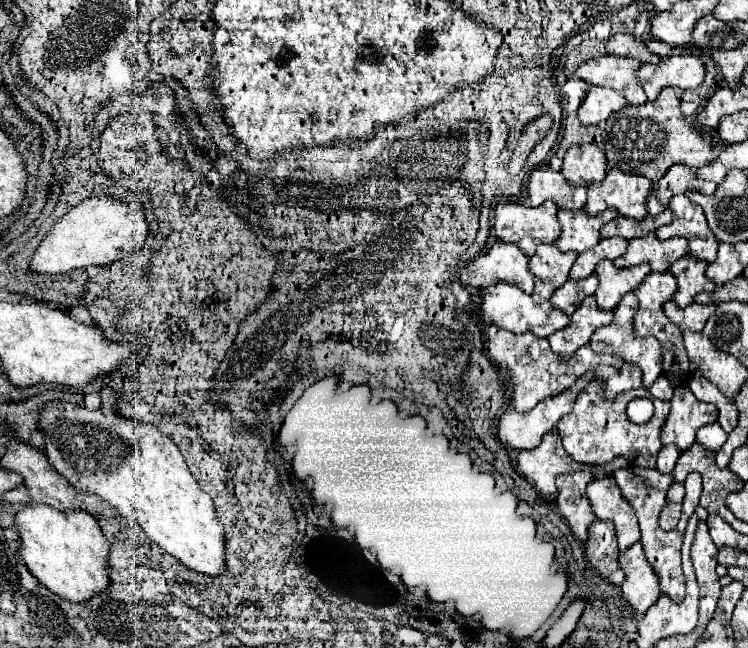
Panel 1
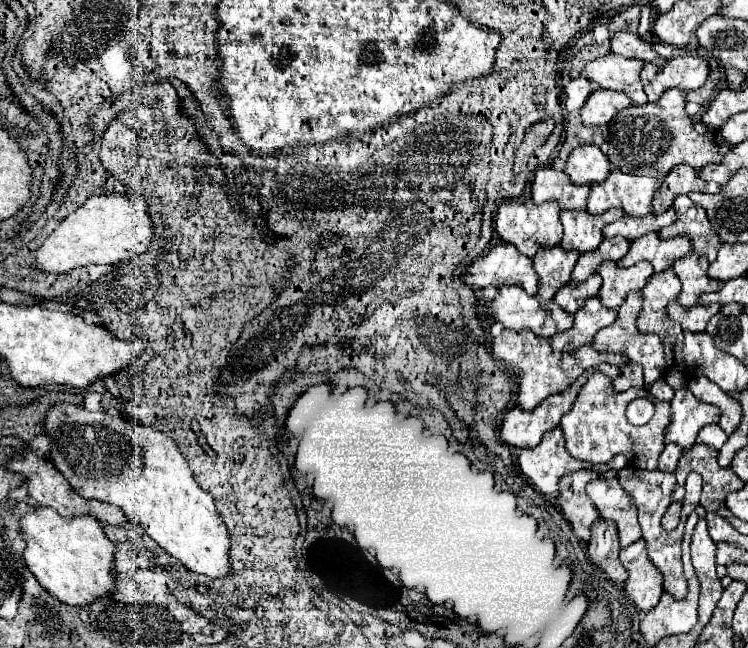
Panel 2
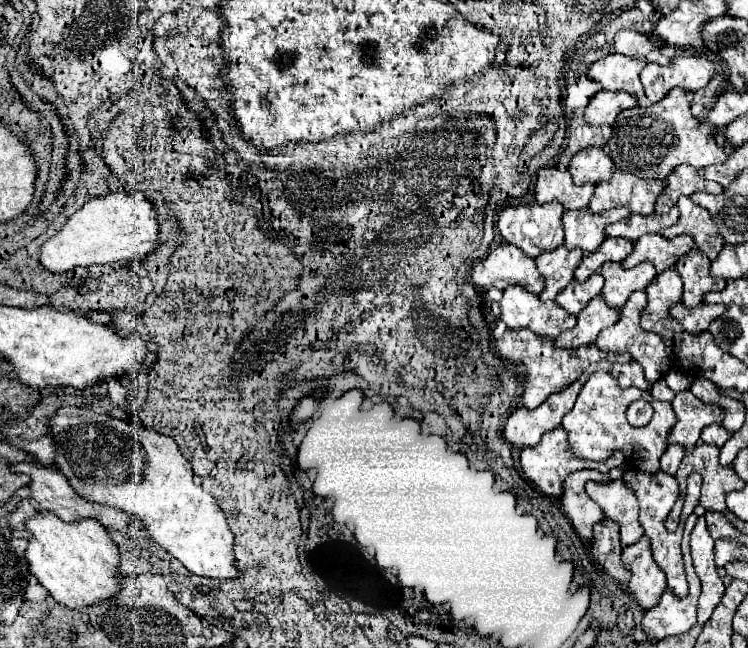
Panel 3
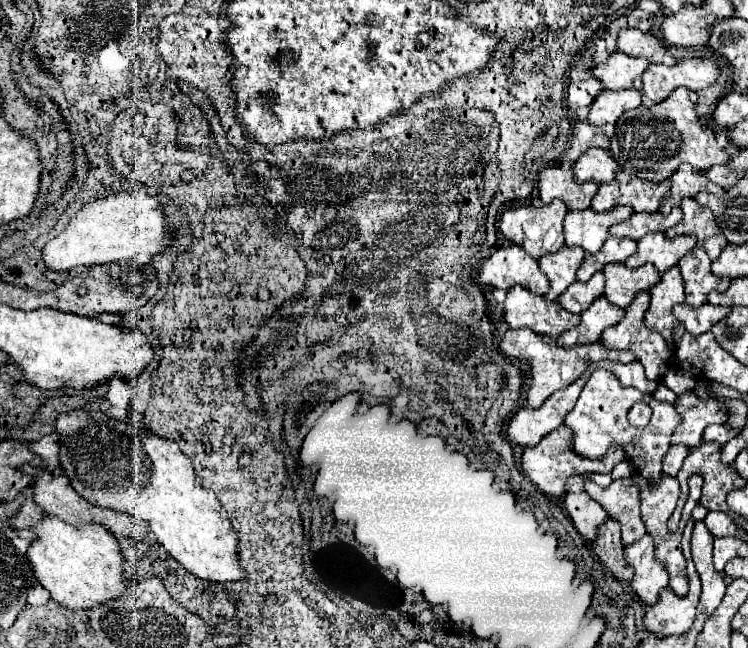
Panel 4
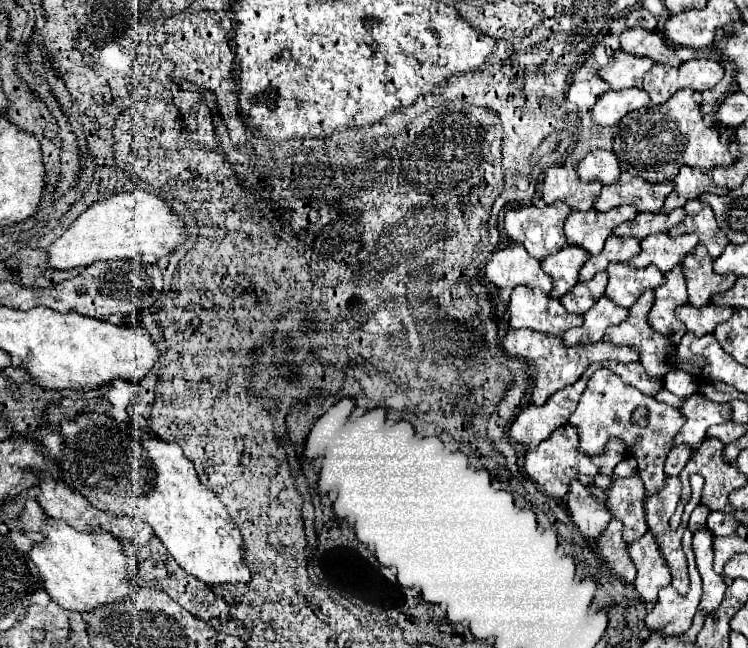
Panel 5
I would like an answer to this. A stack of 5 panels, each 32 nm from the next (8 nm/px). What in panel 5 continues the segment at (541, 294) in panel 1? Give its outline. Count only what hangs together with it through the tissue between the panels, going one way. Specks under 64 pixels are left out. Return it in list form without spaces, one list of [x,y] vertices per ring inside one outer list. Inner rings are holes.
[[[564,246],[560,252],[542,258],[542,270],[552,278],[554,284],[548,296],[564,296],[578,282],[578,270],[584,264],[584,260],[588,260],[588,254],[580,246]]]

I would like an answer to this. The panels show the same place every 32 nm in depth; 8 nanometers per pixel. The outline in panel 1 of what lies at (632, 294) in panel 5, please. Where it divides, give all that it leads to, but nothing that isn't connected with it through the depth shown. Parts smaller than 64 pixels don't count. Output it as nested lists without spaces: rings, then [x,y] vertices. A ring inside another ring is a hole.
[[[602,260],[596,266],[594,274],[600,280],[598,290],[594,292],[596,304],[602,310],[612,310],[612,308],[616,308],[620,296],[630,292],[634,288],[634,284],[640,284],[640,280],[644,280],[644,276],[650,274],[650,268],[648,268],[648,264],[640,264],[640,266],[618,270],[610,260]]]

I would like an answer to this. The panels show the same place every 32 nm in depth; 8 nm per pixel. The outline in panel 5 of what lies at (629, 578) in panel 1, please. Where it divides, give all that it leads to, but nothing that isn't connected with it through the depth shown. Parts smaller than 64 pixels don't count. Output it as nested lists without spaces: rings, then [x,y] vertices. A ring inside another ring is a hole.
[[[646,532],[640,540],[636,540],[628,546],[628,554],[638,570],[634,588],[638,590],[638,594],[642,596],[642,600],[646,604],[650,604],[650,602],[654,604],[658,600],[660,588],[670,584],[670,572],[668,572],[668,566],[660,558],[654,536],[650,532]]]

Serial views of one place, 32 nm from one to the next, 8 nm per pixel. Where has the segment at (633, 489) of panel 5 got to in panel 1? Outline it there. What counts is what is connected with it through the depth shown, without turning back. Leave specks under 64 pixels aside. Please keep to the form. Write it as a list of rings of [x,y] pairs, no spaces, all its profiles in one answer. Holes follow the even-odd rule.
[[[612,478],[592,480],[586,492],[588,492],[588,500],[594,516],[600,520],[614,522],[620,552],[624,552],[626,548],[630,548],[634,542],[640,540],[636,516],[630,504],[626,504],[620,488]]]

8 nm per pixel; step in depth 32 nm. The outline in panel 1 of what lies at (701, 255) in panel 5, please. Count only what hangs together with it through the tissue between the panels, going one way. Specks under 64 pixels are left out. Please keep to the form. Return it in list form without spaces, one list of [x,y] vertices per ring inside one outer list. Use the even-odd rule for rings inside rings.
[[[682,256],[680,260],[676,260],[670,266],[670,272],[678,280],[678,290],[672,296],[672,302],[678,308],[686,308],[688,304],[692,304],[692,300],[694,300],[696,294],[700,294],[700,292],[712,292],[716,288],[716,284],[712,284],[704,276],[706,266],[708,266],[708,262],[694,260],[690,256]]]

